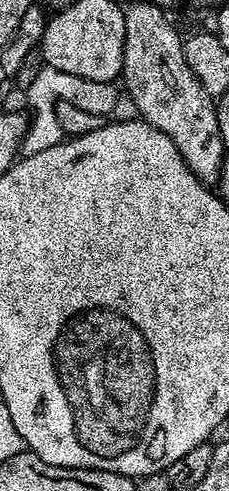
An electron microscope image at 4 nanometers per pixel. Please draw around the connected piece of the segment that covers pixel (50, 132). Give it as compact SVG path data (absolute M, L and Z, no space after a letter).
M43 65L40 76L36 76L36 80L32 80L29 93L28 107L28 125L26 134L22 137L20 147L21 153L25 156L36 156L36 152L44 152L44 148L52 148L57 142L63 141L64 135L60 124L56 120L56 108L54 105L57 101L68 101L71 104L76 104L76 108L84 108L84 112L92 112L93 114L101 114L110 116L118 106L118 90L114 82L101 82L100 80L84 80L80 76L72 76L68 72L60 72L56 68L48 65Z

